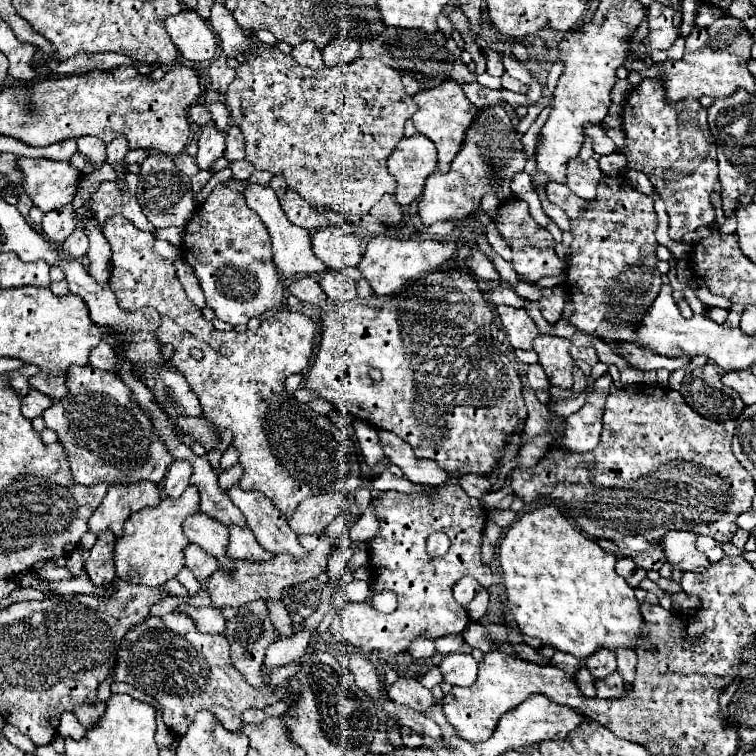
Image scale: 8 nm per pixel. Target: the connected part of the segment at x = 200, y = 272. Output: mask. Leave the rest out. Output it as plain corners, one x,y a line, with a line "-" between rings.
226,183
216,185
214,191
208,195
208,199
198,207
194,217
188,221
180,253
192,265
204,291
206,305
216,313
218,319
230,325
246,325
252,317
262,315
270,307
280,305
284,301
284,283
274,265
268,231
262,225
258,213
248,209
244,195
240,191
232,191

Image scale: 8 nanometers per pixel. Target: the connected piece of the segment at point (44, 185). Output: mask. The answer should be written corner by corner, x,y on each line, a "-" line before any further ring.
18,157
16,163
22,173
22,189
44,213
60,209
74,199
80,171
68,161

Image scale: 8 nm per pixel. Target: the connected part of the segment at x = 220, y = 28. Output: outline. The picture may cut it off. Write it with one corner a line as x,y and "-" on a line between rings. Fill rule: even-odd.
214,3
214,7
212,7
210,25
212,25
212,31
216,33
216,37
220,39
222,49
228,57
234,57
240,51
238,49
240,43
252,43
252,39
242,33
242,27
234,21
232,13
220,3

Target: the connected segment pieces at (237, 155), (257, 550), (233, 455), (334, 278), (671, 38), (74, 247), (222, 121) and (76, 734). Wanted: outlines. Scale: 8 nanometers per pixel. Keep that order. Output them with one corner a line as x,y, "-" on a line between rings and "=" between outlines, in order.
232,125
228,129
228,137
226,137
226,151
224,157
232,163
238,159
244,159
244,137
240,133
240,129
236,125
=
228,525
228,547
226,555
230,559
250,559
250,561
270,561
274,555
264,551
254,533
250,533
250,527
244,525
=
230,447
230,449
226,449
224,451
224,455
222,455
222,459
220,459
220,469
222,471
228,471
230,467
234,467
238,463
238,453
=
324,271
320,273
320,287
322,291
336,301
350,301
358,297
356,293
356,281
350,279
346,273
334,273
334,271
=
652,3
648,7
650,17
650,45
648,49
670,49
680,37
680,27
674,25
674,13
678,7
674,5
658,5
=
76,229
68,239
66,243
62,245
62,251
64,251
64,257
66,259
82,259
86,255
86,249
88,249
88,237
84,231
=
216,101
209,106
215,125
217,129
222,132
227,131
230,123
230,112
225,107
226,106
221,101
=
64,713
60,717
60,727
58,727
58,733
62,737
72,737
72,739
80,739
84,737
84,727
78,723
78,719
72,715
72,713

